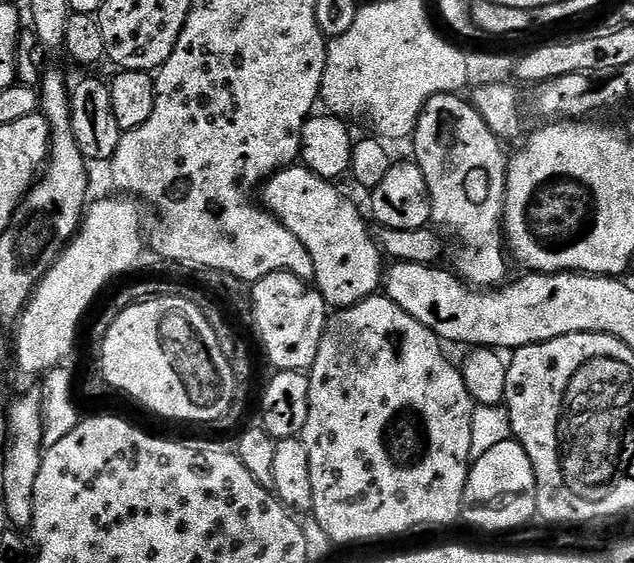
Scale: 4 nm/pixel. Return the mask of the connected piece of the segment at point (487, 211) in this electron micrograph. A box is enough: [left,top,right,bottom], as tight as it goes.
[412,94,508,290]

